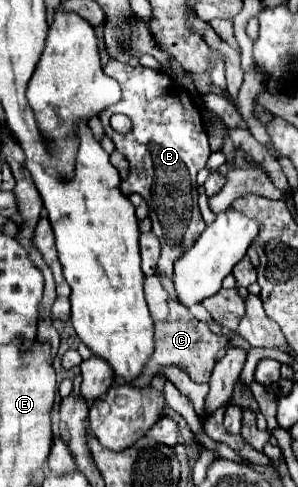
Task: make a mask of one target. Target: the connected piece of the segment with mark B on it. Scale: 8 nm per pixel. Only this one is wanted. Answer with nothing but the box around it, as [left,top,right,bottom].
[100,61,210,277]

